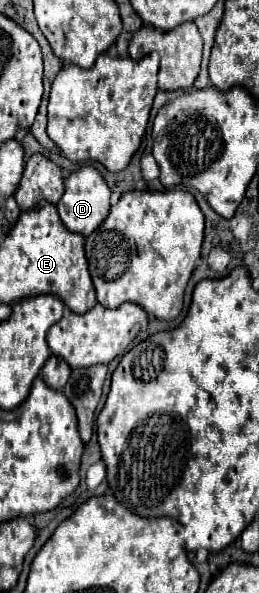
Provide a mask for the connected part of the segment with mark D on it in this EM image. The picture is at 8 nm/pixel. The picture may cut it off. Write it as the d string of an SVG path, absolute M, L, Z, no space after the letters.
M85 165L65 179L65 193L57 203L57 211L69 231L77 231L87 237L101 225L101 221L109 213L109 199L111 199L111 189L107 187L103 175L95 167Z

